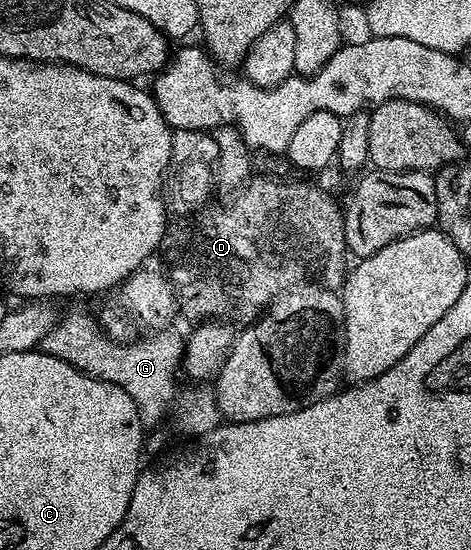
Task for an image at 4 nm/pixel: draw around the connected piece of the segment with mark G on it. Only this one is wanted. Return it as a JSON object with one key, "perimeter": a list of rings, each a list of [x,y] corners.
{"perimeter":[[[80,311],[62,316],[42,340],[41,350],[62,361],[67,361],[85,375],[97,380],[108,381],[119,385],[128,397],[136,403],[141,423],[150,427],[168,416],[176,401],[176,373],[178,374],[182,355],[185,351],[185,340],[171,329],[158,329],[141,336],[140,340],[131,343],[119,343],[103,335],[101,326],[94,318]]]}

